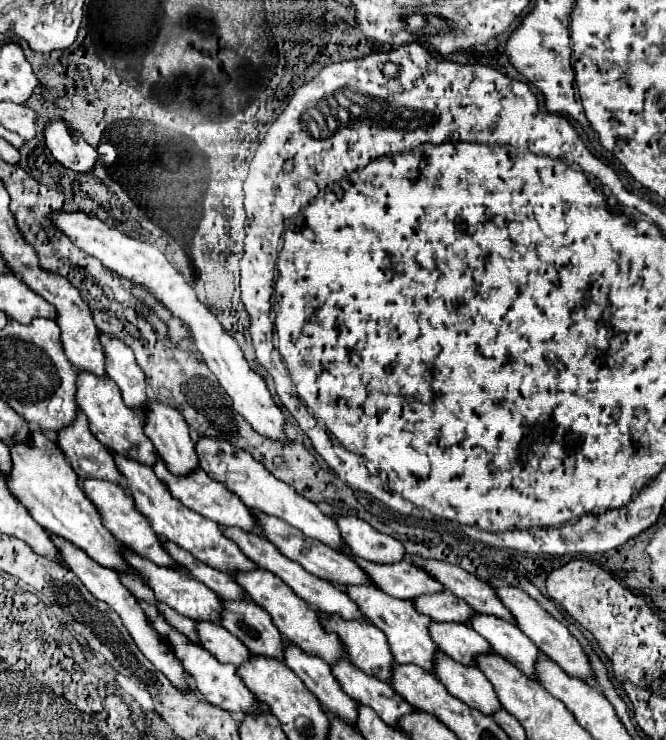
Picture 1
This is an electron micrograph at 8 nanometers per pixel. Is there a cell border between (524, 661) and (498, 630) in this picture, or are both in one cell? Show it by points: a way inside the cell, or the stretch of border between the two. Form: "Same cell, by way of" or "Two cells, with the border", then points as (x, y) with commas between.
Same cell, by way of (506, 642)

